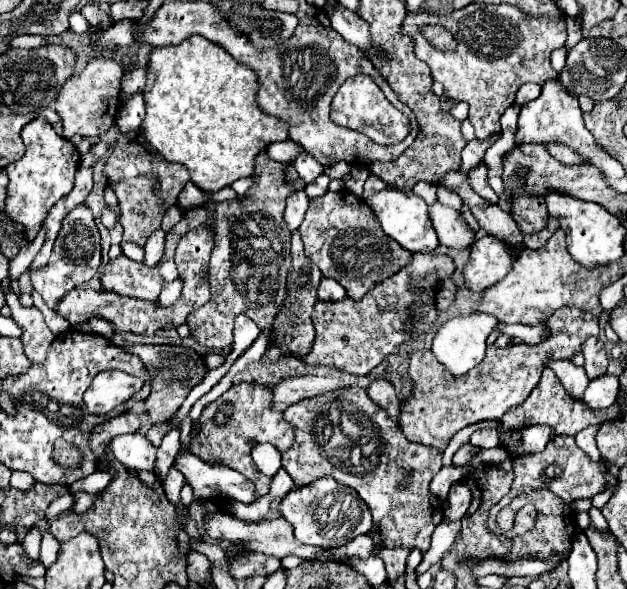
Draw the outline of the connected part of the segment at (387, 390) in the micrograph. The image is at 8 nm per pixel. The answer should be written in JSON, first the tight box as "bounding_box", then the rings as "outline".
{"bounding_box":[368,380,402,424],"outline":[[[374,380],[368,386],[368,396],[374,400],[374,404],[378,404],[382,410],[388,412],[390,420],[394,420],[398,424],[402,402],[398,400],[396,390],[394,390],[394,386],[390,382],[386,382],[386,380]]]}

